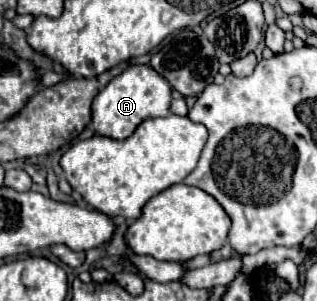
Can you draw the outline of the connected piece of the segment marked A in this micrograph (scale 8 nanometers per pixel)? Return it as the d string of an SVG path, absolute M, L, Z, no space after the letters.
M130 65L116 75L104 89L98 91L92 103L92 127L98 135L110 139L126 139L134 129L150 117L164 117L170 113L172 89L150 65Z

